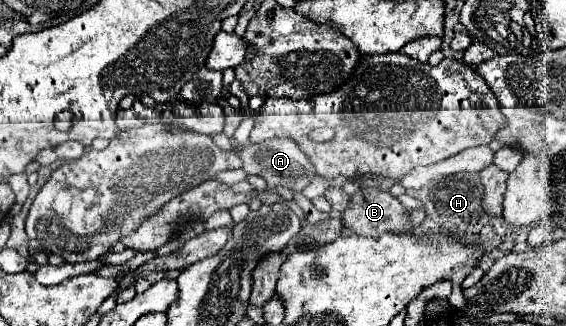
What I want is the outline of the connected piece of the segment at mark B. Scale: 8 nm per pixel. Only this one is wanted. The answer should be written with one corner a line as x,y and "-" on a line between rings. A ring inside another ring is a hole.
361,188
343,214
343,226
359,236
381,236
385,232
413,232
405,208
391,192

